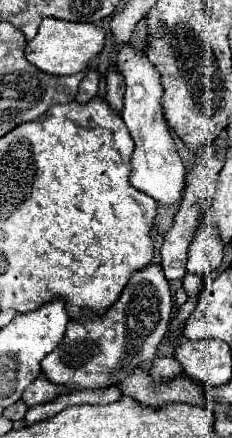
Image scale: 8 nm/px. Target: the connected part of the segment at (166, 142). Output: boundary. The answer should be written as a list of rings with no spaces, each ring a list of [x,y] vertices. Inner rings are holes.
[[[121,46],[117,48],[117,54],[113,58],[117,70],[121,72],[125,80],[125,94],[123,94],[123,114],[121,118],[125,120],[129,134],[135,142],[135,152],[133,152],[133,174],[131,174],[131,184],[155,198],[157,202],[165,206],[177,206],[185,194],[185,168],[181,164],[181,158],[175,150],[175,142],[169,134],[169,126],[163,116],[163,106],[161,106],[161,74],[159,70],[149,62],[147,50],[143,46]]]

